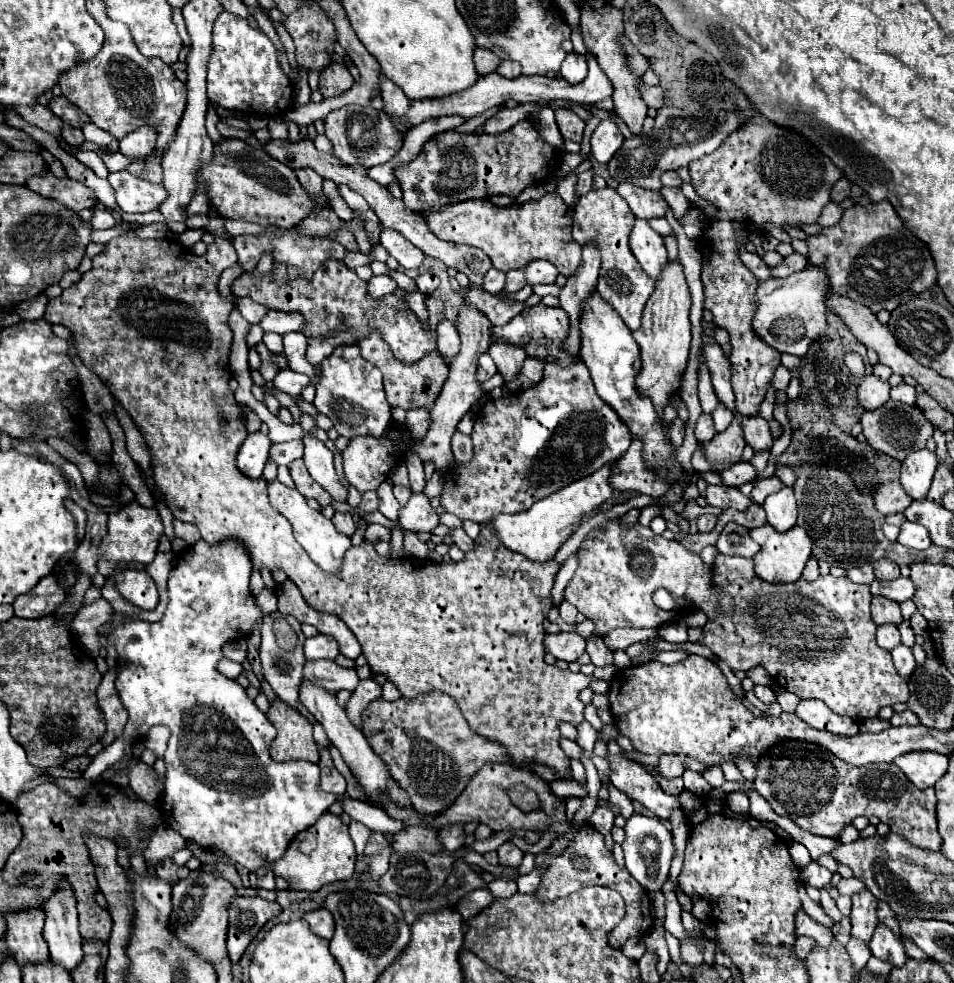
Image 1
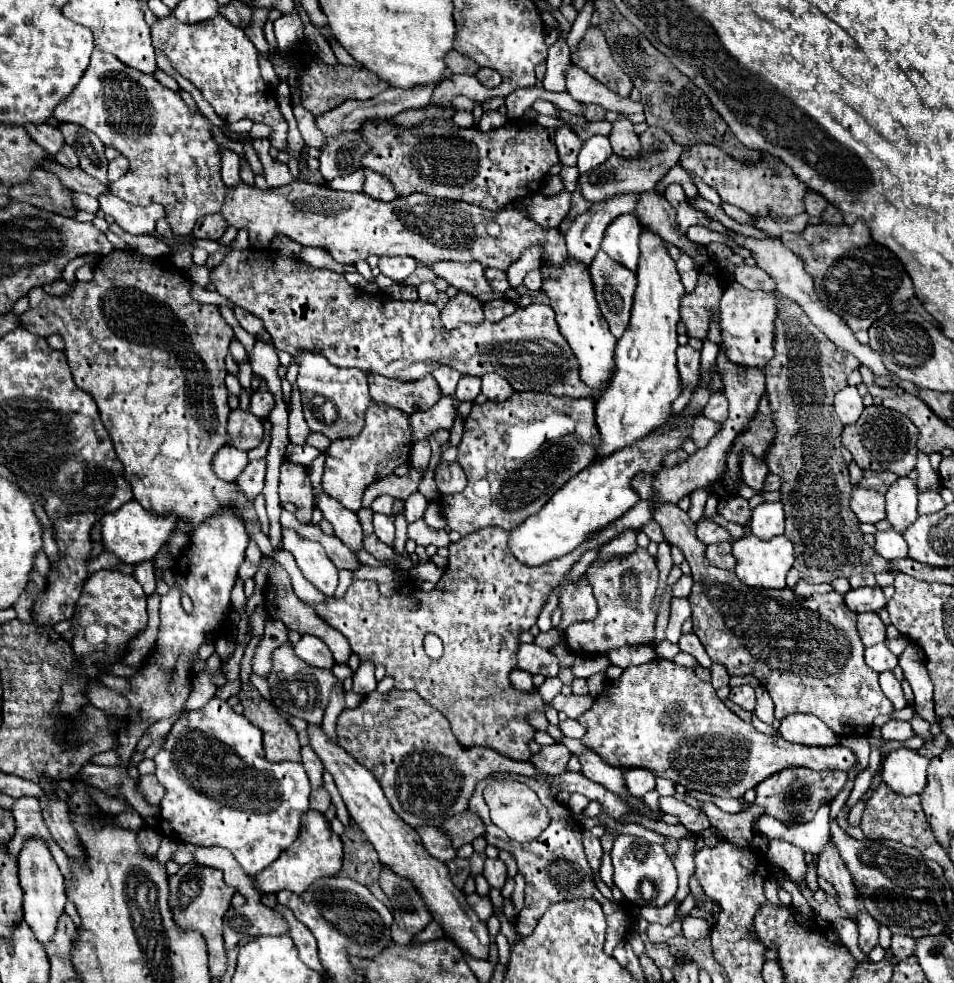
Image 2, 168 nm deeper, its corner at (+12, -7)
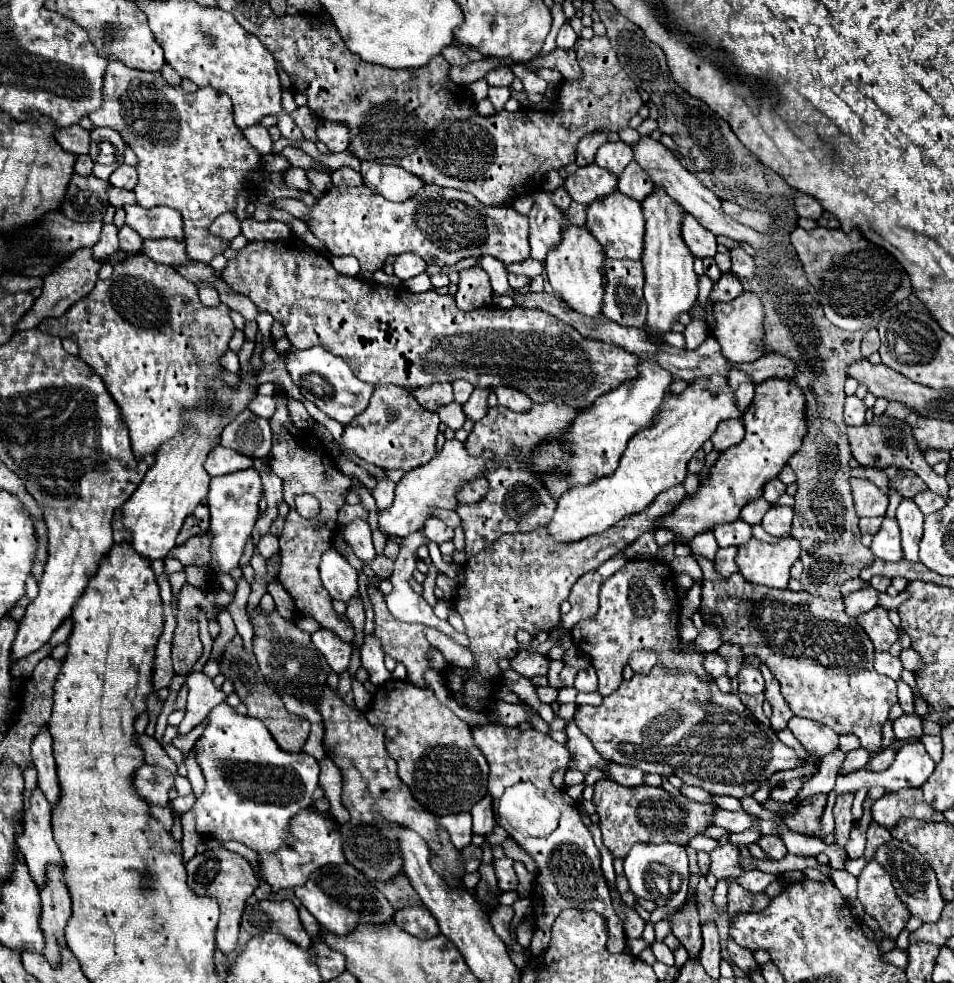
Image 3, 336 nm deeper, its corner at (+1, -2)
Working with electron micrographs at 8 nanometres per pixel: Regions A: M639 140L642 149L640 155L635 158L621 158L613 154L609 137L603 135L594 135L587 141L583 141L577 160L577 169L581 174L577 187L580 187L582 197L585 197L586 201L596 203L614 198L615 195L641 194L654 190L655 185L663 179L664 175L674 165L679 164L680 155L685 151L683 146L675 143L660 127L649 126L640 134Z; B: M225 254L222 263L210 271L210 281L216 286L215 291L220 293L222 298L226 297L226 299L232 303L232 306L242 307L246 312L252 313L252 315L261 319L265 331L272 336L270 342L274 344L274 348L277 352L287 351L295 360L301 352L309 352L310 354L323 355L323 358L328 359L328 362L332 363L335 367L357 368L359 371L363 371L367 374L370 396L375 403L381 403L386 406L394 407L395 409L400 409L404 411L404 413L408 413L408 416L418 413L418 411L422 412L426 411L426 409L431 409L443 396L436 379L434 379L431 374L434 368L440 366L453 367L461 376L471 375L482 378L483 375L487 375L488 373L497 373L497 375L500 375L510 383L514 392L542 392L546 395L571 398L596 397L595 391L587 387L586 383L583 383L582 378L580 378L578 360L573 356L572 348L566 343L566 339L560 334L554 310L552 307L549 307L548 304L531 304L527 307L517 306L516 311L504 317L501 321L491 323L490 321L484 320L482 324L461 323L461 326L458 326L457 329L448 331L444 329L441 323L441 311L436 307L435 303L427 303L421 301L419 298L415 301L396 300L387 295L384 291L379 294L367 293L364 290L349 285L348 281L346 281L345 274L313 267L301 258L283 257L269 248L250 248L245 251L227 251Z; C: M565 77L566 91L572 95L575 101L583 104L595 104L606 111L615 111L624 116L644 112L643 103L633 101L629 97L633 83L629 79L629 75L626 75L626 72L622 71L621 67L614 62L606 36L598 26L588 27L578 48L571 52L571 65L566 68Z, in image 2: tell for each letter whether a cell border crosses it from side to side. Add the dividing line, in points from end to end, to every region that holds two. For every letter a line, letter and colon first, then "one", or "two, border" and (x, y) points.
A: two, border (613, 154), (599, 165), (581, 174)
B: two, border (367, 374), (376, 373), (387, 378), (405, 381), (418, 380), (430, 374)
C: two, border (571, 64), (579, 66), (618, 94), (628, 96)

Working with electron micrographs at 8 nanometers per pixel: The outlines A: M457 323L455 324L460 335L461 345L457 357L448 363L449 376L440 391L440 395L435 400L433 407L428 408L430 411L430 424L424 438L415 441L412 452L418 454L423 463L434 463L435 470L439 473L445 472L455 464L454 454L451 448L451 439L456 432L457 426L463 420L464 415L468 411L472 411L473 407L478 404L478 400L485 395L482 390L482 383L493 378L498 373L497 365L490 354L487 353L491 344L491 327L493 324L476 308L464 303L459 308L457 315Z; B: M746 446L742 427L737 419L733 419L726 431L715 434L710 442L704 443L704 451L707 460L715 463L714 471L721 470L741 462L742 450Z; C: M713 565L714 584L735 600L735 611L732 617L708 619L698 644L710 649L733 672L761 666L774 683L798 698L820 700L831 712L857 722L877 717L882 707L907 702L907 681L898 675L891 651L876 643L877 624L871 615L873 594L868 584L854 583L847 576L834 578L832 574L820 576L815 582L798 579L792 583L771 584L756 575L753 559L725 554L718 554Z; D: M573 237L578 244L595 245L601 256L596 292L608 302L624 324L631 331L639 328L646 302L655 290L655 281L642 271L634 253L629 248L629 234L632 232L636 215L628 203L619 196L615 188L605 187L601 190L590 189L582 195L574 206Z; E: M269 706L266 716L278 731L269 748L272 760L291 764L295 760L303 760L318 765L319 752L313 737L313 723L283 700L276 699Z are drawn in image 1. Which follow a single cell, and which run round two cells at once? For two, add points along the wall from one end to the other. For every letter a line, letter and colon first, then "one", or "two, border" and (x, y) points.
A: two, border (486, 353), (483, 352), (476, 361), (476, 378), (481, 383)
B: one
C: one
D: one
E: one

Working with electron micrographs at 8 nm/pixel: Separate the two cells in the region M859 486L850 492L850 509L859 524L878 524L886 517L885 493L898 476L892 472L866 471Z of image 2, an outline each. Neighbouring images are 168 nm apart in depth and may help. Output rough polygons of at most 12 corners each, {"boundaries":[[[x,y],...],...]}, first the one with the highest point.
{"boundaries":[[[866,471],[859,487],[887,493],[898,476],[892,472]],[[853,486],[849,505],[859,524],[886,517],[885,494]]]}

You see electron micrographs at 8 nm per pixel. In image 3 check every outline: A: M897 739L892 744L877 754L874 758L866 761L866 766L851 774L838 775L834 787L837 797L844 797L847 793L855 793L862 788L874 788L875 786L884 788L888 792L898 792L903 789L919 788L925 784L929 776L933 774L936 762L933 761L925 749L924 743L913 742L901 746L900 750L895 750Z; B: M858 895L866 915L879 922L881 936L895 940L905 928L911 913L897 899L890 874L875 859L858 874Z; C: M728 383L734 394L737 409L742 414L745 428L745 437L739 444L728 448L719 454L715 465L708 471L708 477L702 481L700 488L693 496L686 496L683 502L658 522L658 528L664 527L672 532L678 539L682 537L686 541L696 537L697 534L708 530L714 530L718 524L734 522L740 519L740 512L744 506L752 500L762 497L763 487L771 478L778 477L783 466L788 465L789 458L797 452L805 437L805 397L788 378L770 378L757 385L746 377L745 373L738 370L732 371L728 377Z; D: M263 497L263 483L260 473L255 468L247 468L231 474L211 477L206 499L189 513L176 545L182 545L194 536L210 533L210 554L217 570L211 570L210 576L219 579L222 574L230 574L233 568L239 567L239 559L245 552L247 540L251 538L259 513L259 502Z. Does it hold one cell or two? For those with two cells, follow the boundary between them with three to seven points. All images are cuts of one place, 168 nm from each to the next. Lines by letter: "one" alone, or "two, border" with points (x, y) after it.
A: two, border (897, 751), (893, 761), (885, 769), (864, 769)
B: one
C: two, border (754, 385), (752, 400), (744, 414)
D: two, border (206, 499), (205, 505), (209, 511), (209, 531)

